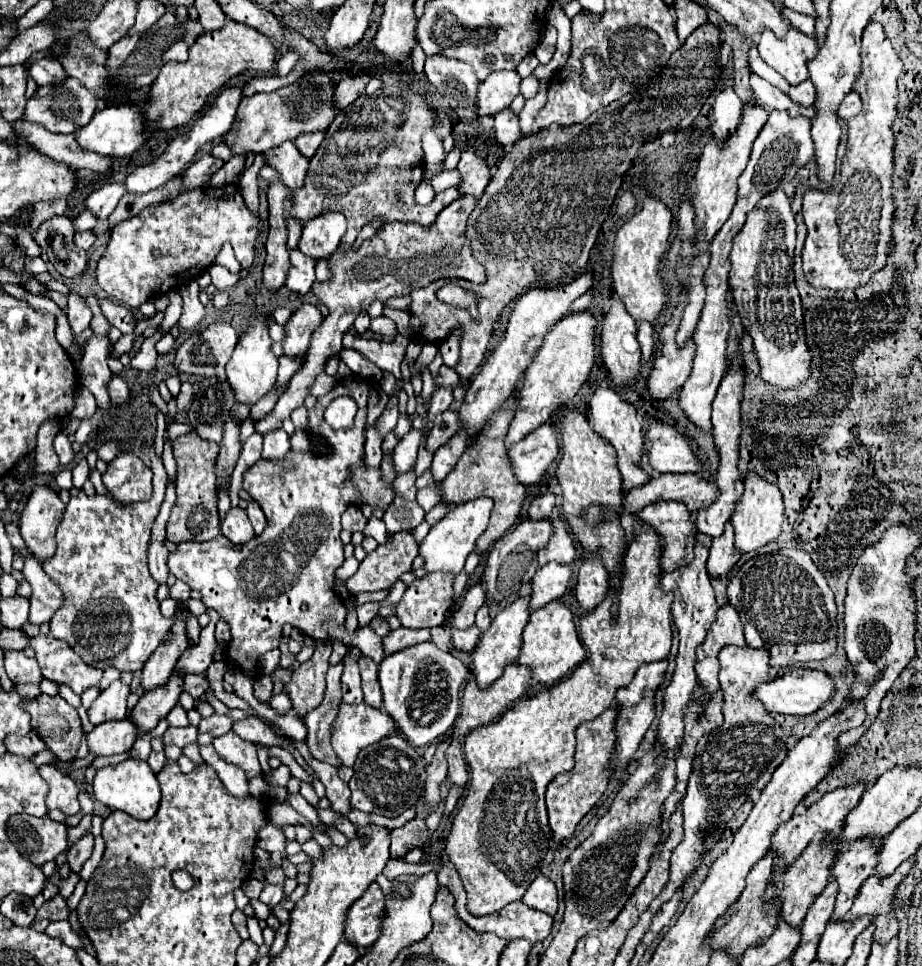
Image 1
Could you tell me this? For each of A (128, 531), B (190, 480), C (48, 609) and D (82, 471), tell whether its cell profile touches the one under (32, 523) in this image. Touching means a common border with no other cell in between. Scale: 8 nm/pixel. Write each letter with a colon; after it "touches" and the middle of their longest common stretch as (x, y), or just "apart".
A: touches (55, 534)
B: apart
C: touches (35, 555)
D: apart

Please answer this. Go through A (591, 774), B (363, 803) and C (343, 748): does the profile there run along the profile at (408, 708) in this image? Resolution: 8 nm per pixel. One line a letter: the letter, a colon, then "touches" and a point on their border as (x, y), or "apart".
A: apart
B: touches (408, 741)
C: touches (391, 719)

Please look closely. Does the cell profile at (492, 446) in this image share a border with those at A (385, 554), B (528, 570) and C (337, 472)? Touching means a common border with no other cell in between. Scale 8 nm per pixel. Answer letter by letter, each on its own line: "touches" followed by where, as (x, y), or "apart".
A: apart
B: touches (504, 534)
C: apart

